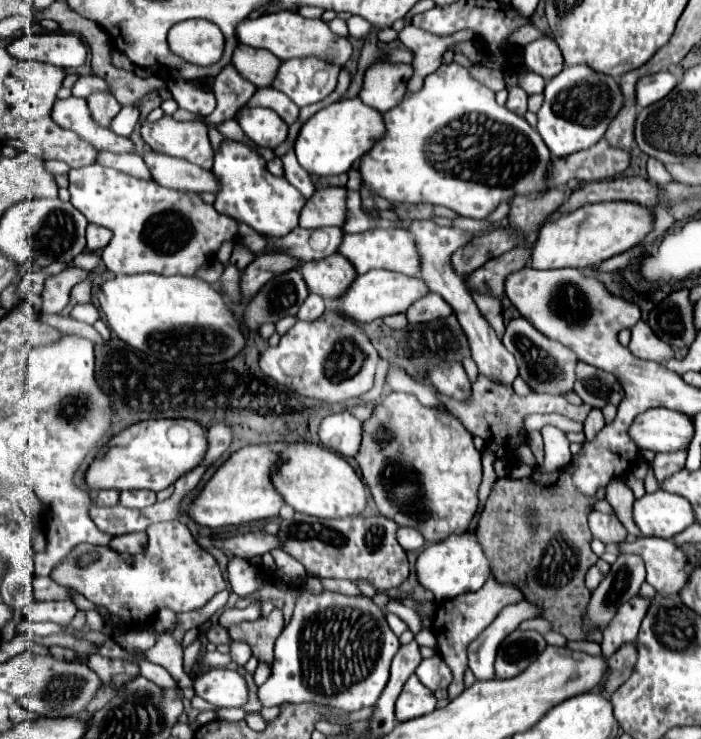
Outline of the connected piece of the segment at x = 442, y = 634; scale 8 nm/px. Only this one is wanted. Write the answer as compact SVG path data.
M490 576L486 580L486 586L482 586L482 590L478 590L474 594L462 594L458 598L450 598L448 602L442 600L436 604L436 612L434 612L434 620L432 620L432 634L438 640L440 656L444 658L444 662L450 666L450 670L454 674L454 680L448 686L448 698L450 700L454 700L464 690L462 674L468 666L468 656L466 656L468 644L472 640L476 640L482 634L482 630L494 622L494 618L498 616L498 612L504 606L516 604L520 600L522 600L520 590L514 590L514 586L502 586L500 582L494 582L494 576Z

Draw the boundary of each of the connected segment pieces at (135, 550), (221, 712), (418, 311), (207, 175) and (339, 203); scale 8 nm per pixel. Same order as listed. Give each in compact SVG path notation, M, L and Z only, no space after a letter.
M132 532L132 534L122 534L114 536L110 542L110 548L116 552L126 552L126 554L140 554L146 550L146 532Z
M220 708L216 712L218 719L231 722L244 720L246 714L247 712L241 708Z
M430 292L428 296L424 296L422 300L418 300L416 304L412 304L406 312L408 322L430 322L436 318L446 318L452 314L452 308L442 300L442 296Z
M158 152L144 154L144 162L148 164L152 178L172 190L186 190L194 194L214 192L218 190L218 178L214 178L212 170L202 170L192 162L182 158L172 158Z
M346 188L316 190L300 212L300 226L302 228L322 228L322 226L342 228L348 212L346 198L348 198Z

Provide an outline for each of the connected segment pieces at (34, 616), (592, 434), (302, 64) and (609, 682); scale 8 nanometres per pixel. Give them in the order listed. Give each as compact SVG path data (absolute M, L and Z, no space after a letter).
M70 600L64 602L34 602L34 606L24 616L28 622L56 622L68 626L78 612L76 604Z
M592 410L584 422L584 436L586 436L586 442L592 442L596 438L596 434L604 428L604 416L600 410Z
M294 58L282 62L272 86L302 108L324 100L336 88L338 72L338 66L320 58Z
M628 642L626 646L622 646L622 650L616 650L610 658L608 658L608 678L606 678L606 690L612 694L618 686L622 686L636 664L638 658L638 650L634 642Z

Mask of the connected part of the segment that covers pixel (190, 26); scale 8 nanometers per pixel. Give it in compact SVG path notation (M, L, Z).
M188 19L176 24L168 32L168 44L180 58L208 66L222 56L224 36L214 22L205 19Z

